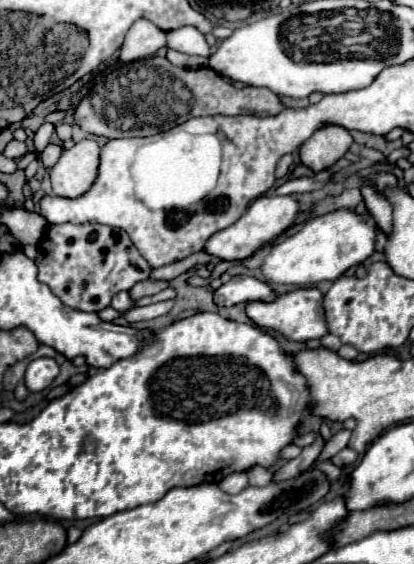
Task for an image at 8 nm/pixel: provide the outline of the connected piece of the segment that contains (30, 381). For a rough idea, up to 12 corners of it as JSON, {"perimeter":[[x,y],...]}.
{"perimeter":[[52,357],[34,359],[24,375],[28,391],[44,391],[58,377]]}

